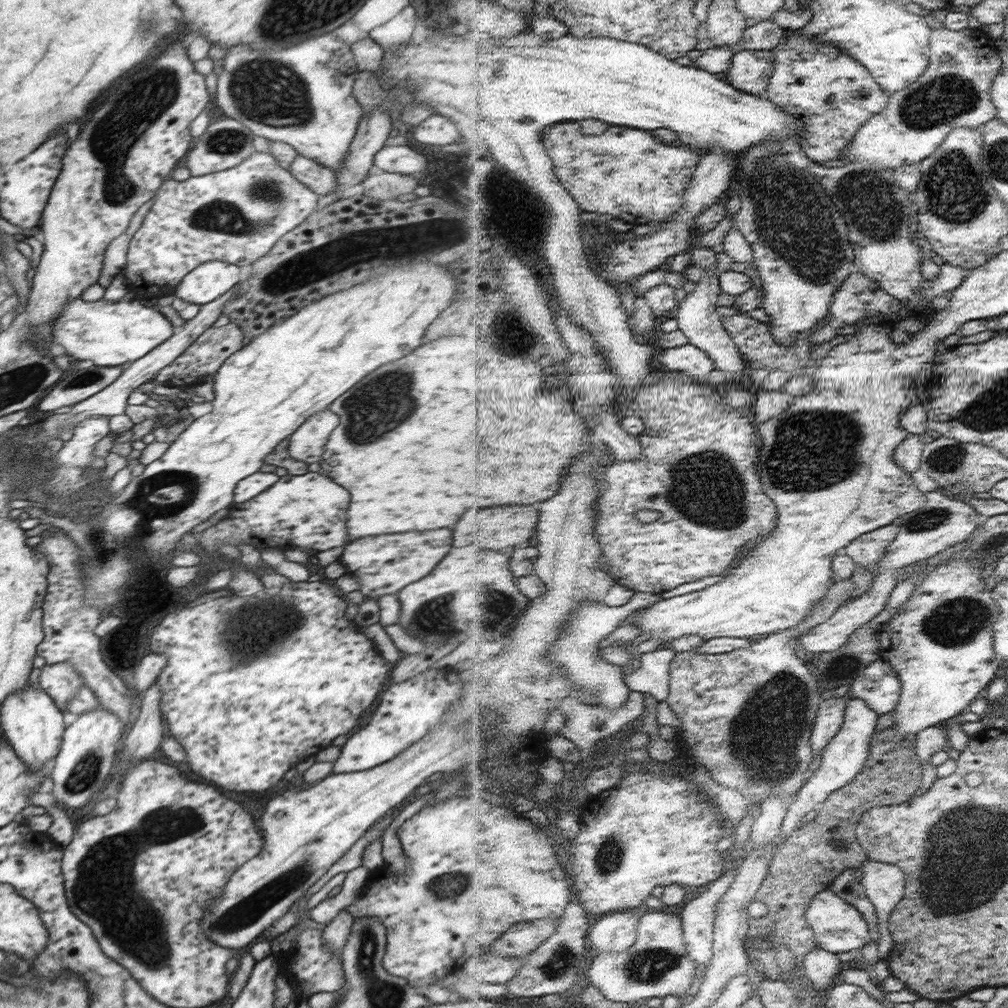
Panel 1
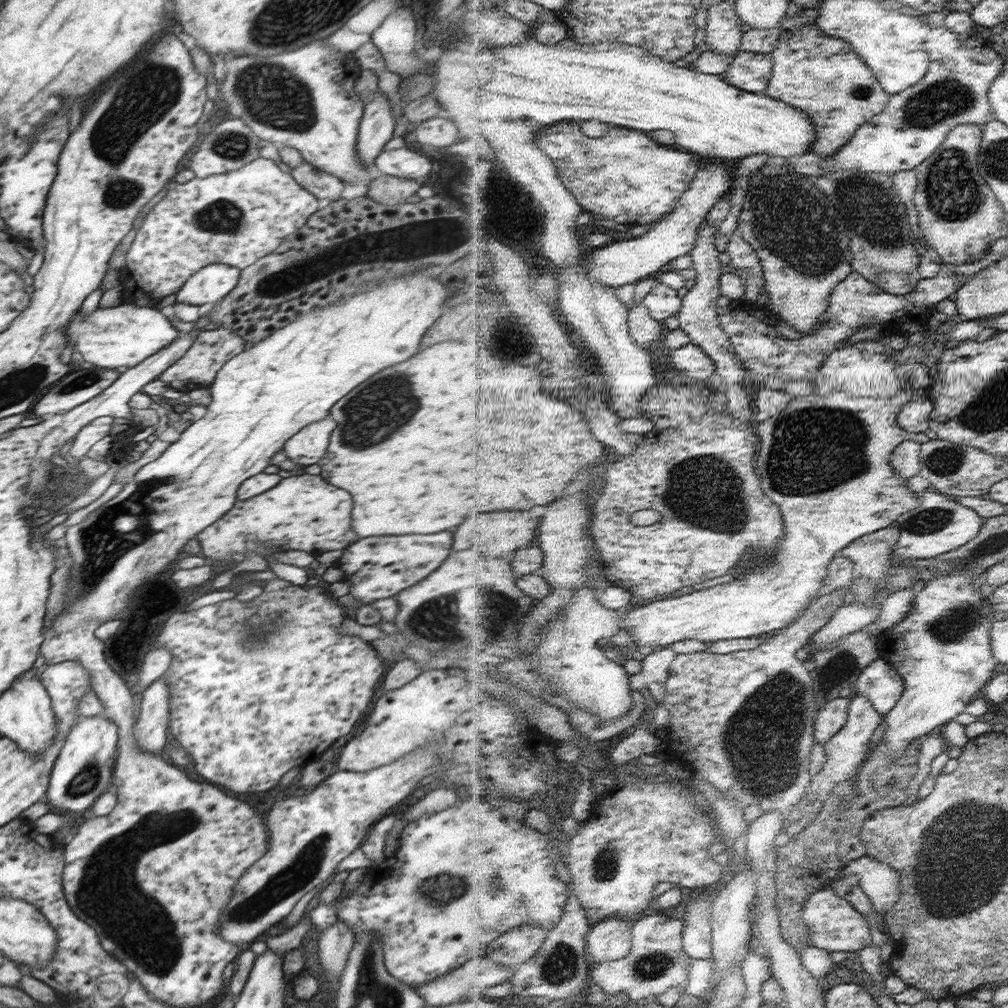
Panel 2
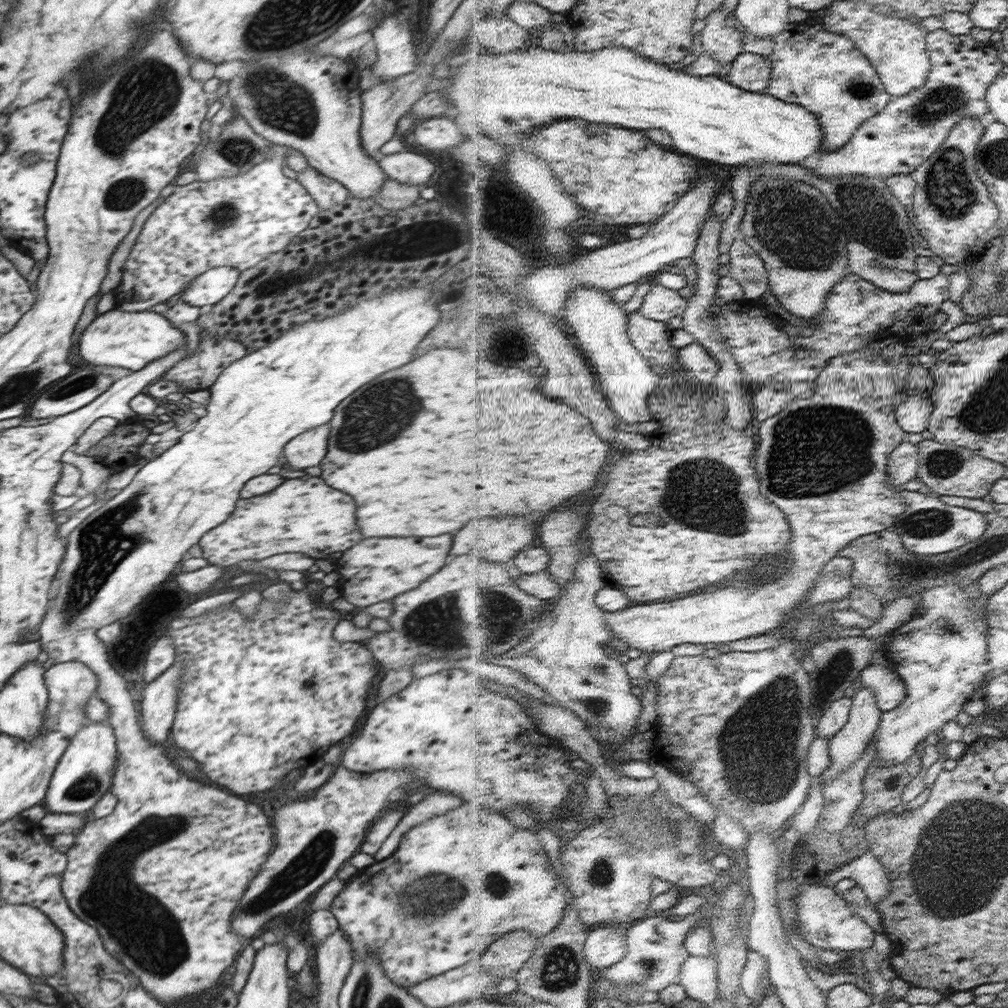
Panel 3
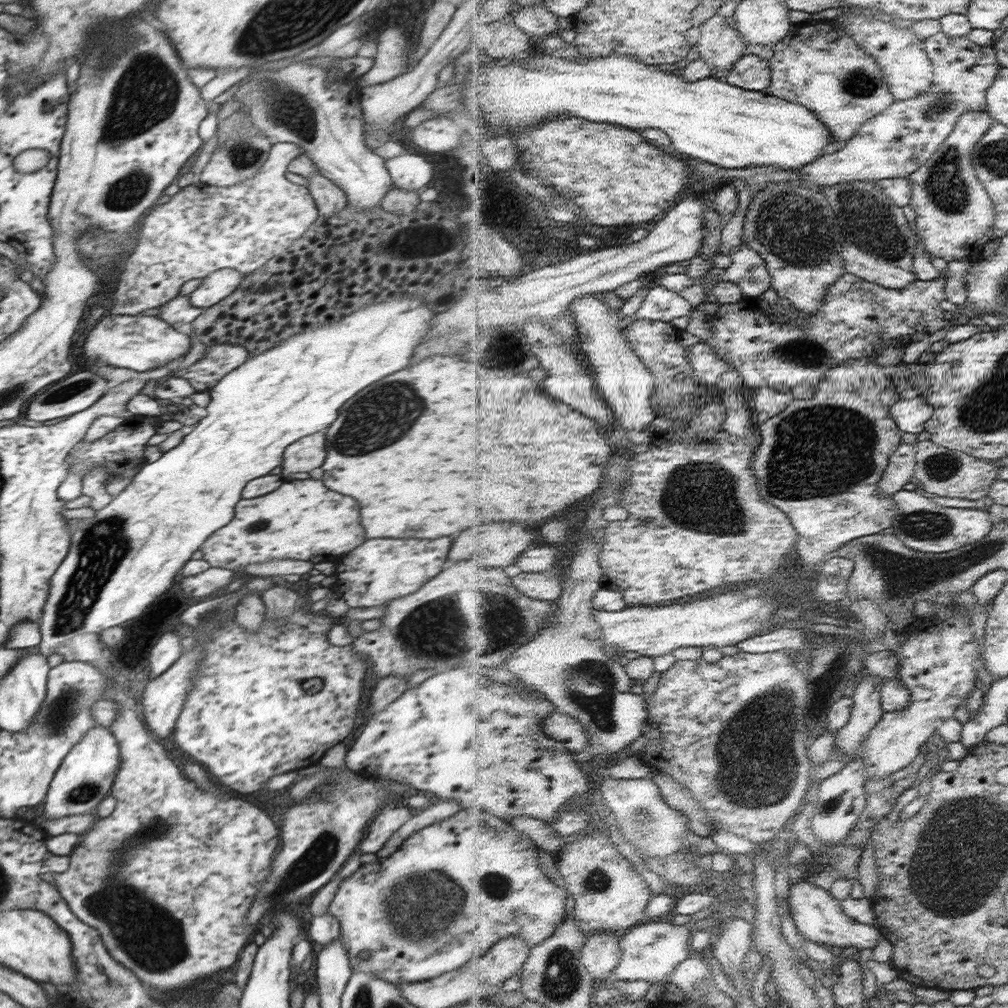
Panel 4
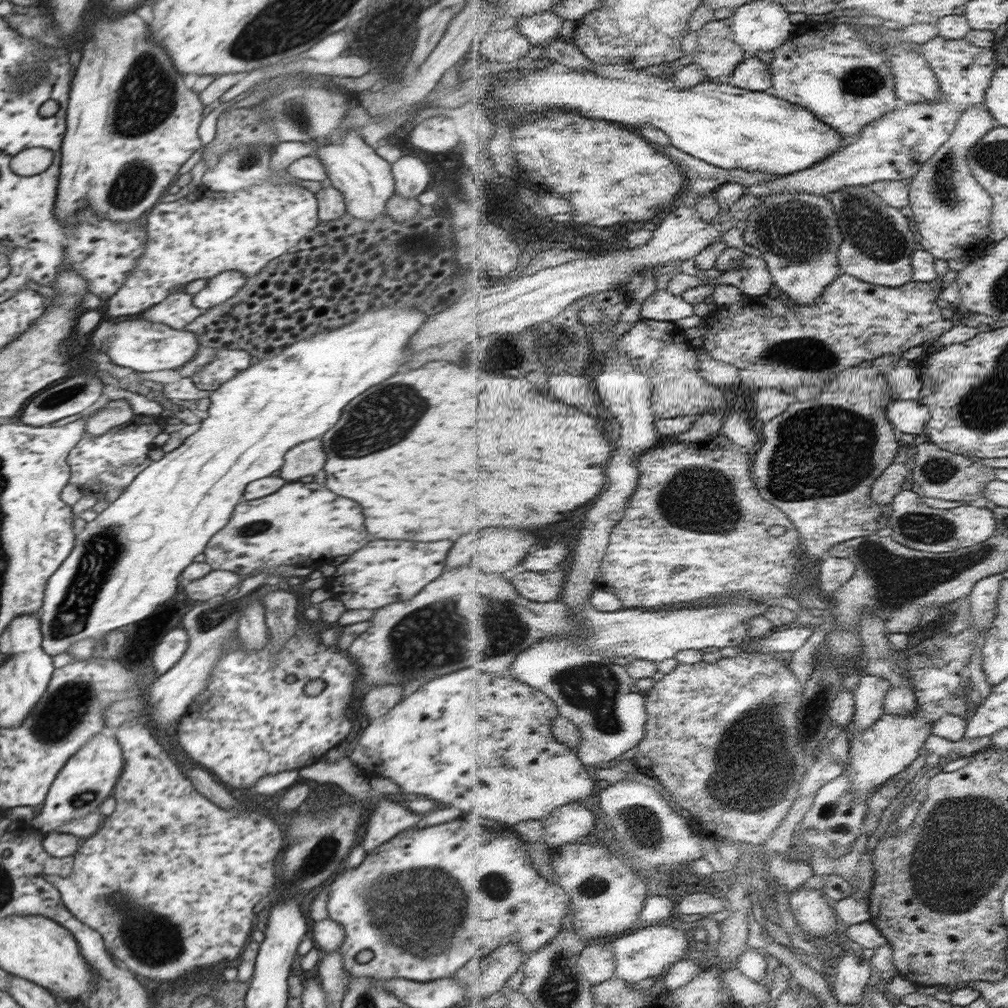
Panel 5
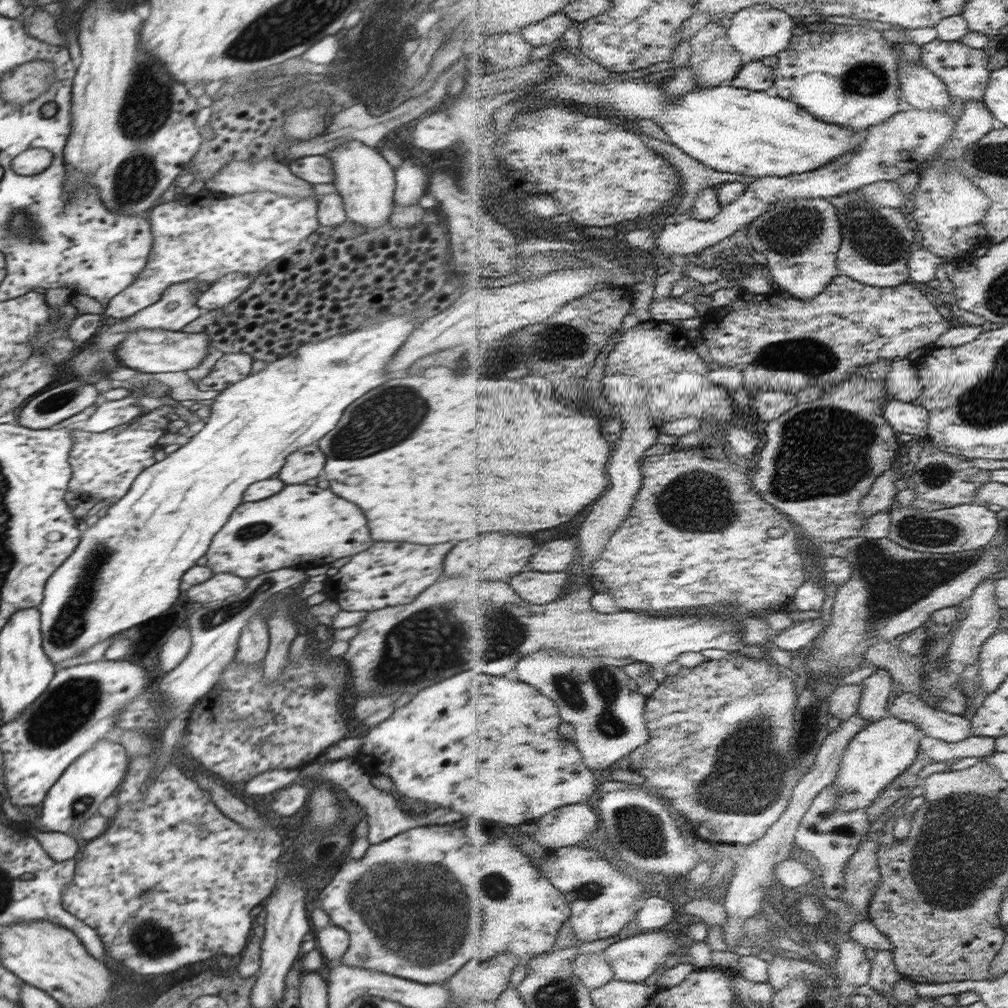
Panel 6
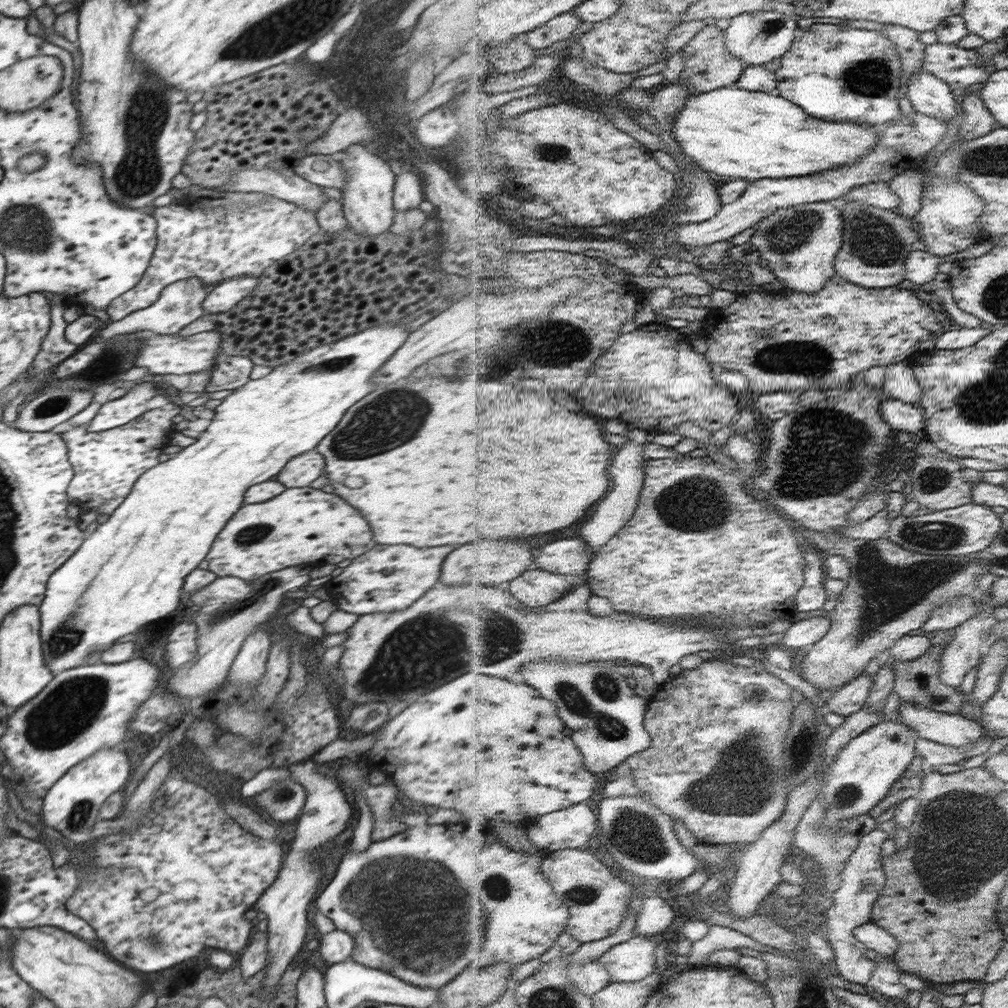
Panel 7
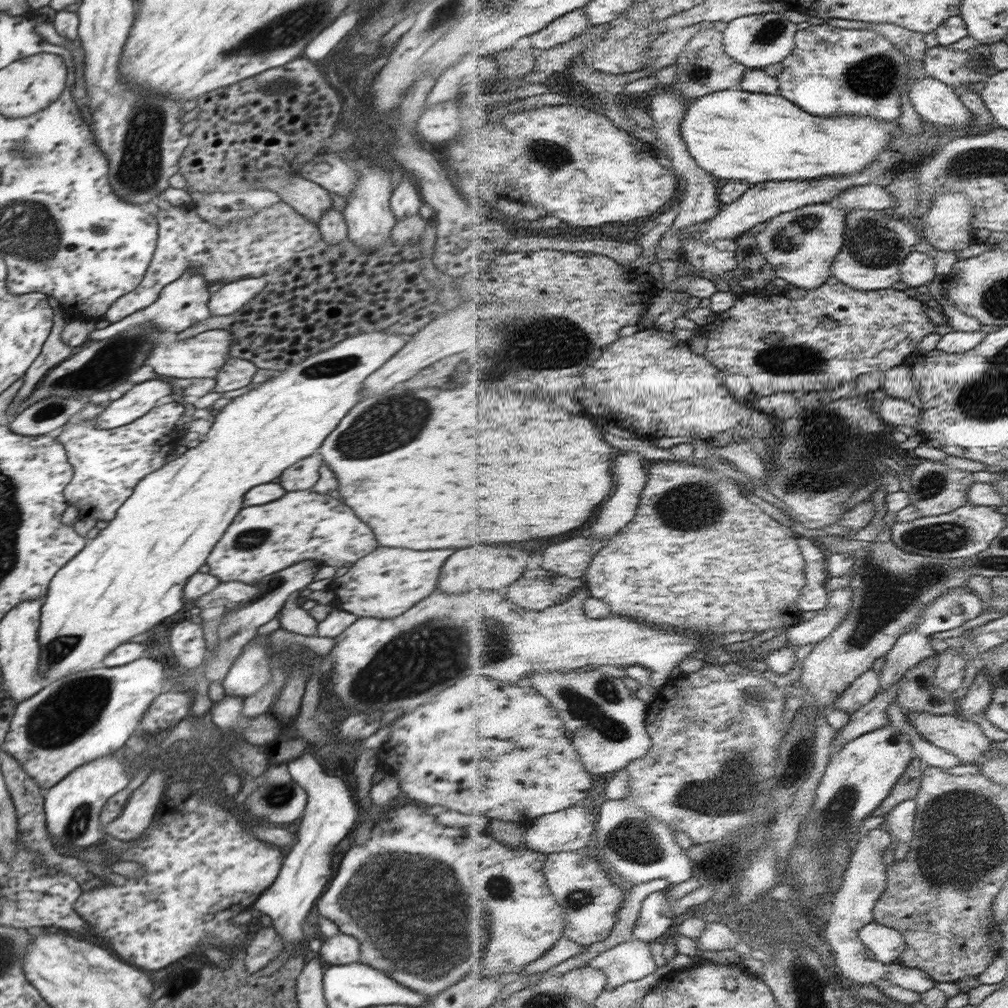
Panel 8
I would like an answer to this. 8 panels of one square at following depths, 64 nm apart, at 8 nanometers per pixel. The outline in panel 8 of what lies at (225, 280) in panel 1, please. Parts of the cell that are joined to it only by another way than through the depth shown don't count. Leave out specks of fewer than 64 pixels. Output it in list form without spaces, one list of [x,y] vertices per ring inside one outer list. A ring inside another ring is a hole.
[[[248,278],[225,282],[225,285],[212,294],[208,308],[212,315],[226,316],[247,305],[254,296],[264,290],[266,278]]]

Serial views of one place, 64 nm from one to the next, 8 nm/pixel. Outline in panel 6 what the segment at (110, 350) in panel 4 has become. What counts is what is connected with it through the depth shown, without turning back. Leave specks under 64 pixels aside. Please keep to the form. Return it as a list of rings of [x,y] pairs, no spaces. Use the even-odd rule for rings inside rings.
[[[141,328],[122,332],[126,338],[117,346],[120,364],[141,372],[182,372],[200,366],[208,356],[211,340],[208,333],[192,333],[184,330],[162,330],[160,328]]]

